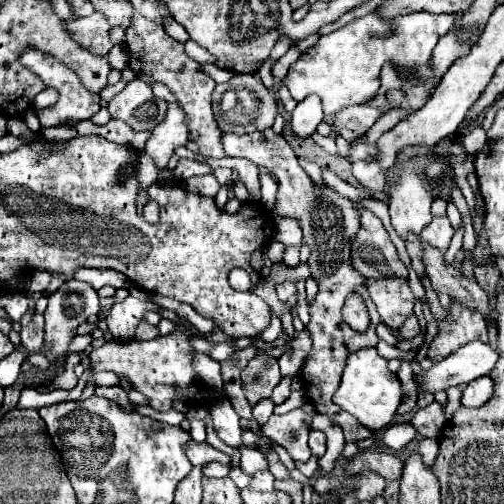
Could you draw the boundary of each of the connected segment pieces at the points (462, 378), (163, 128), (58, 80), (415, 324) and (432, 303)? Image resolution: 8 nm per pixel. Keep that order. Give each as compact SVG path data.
M471 341L451 353L445 361L435 363L431 369L415 375L415 381L425 387L425 391L435 393L451 385L469 383L477 377L489 375L499 359L499 353L483 341Z
M153 83L153 94L169 103L165 121L161 121L155 129L151 139L145 145L145 151L153 157L159 169L167 167L167 161L171 159L173 151L181 145L187 145L189 133L187 133L187 121L183 117L183 109L179 109L179 103L171 95L171 91L163 83Z
M27 45L27 49L21 51L19 61L23 61L23 65L27 65L27 69L31 69L45 83L47 89L59 91L59 99L53 107L45 107L45 109L37 111L41 127L57 127L67 121L75 121L75 123L85 121L85 119L91 119L99 111L99 101L101 101L99 95L87 91L85 85L79 81L79 77L71 69L67 69L67 65L61 65L61 61L57 61L57 57L49 57L49 53L43 53L41 49Z
M413 315L413 317L407 317L407 321L401 325L401 335L405 337L405 339L413 339L417 333L419 333L419 321L417 321L417 317Z
M426 274L421 278L421 282L425 288L426 298L433 317L437 321L441 321L441 319L444 319L445 315L447 315L447 309L440 304L438 296L433 290L430 279Z

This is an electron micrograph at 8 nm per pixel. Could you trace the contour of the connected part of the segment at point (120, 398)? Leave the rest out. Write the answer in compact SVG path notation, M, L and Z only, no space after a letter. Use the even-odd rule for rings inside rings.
M113 385L113 387L97 387L97 389L95 389L95 395L105 397L105 399L109 399L109 401L115 401L115 403L119 403L123 409L131 411L131 403L129 403L129 399L127 399L127 393L125 393L119 385Z

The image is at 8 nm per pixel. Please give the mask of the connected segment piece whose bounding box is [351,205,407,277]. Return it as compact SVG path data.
M357 205L361 227L353 241L353 265L365 277L407 277L407 269L397 257L395 245L389 239L381 219L367 207Z

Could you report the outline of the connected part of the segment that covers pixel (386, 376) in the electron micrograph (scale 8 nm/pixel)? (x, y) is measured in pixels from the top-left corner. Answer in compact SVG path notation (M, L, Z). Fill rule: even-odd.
M373 347L361 349L361 351L355 351L349 355L341 385L339 385L337 393L333 395L333 401L341 409L351 413L355 419L359 419L359 423L363 423L367 429L379 431L393 421L393 417L401 405L401 399L403 399L401 383L399 383L397 375L387 369L387 359L383 359L377 353L377 349L373 349Z

